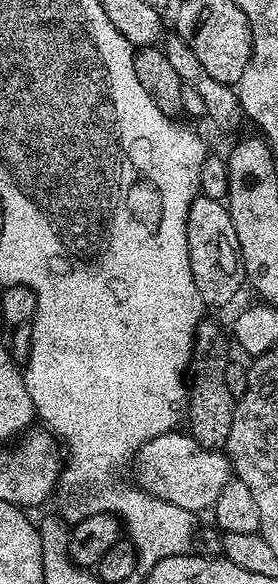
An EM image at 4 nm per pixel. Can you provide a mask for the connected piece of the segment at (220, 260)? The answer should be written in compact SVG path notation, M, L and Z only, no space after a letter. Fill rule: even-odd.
M197 195L188 211L188 249L194 286L198 286L198 294L204 299L205 305L212 307L213 304L214 307L220 308L239 294L240 287L245 287L242 250L238 234L234 234L234 222L224 200Z

